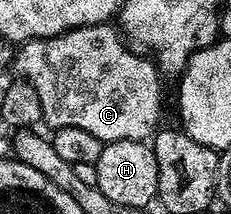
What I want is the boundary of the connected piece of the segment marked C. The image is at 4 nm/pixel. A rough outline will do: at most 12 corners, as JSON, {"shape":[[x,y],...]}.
{"shape":[[110,23],[18,49],[43,124],[150,141],[163,83]]}

